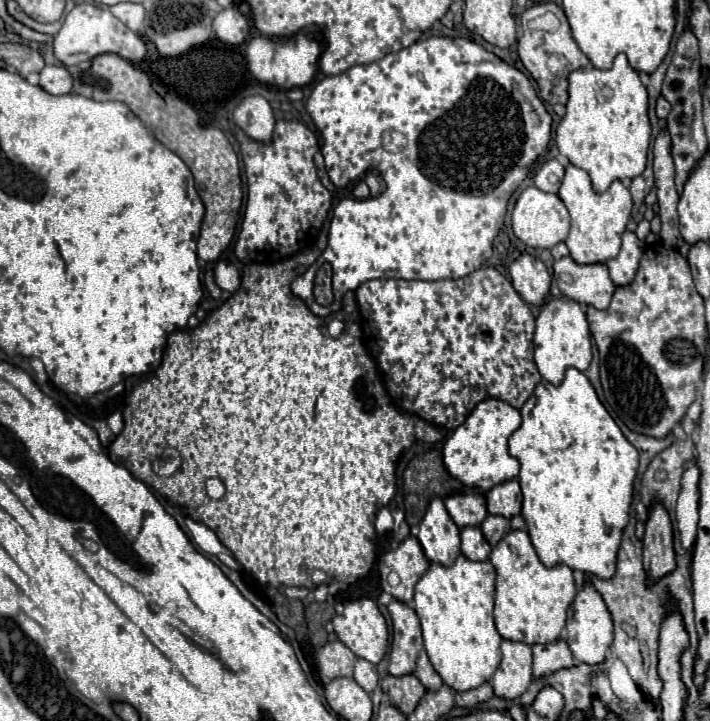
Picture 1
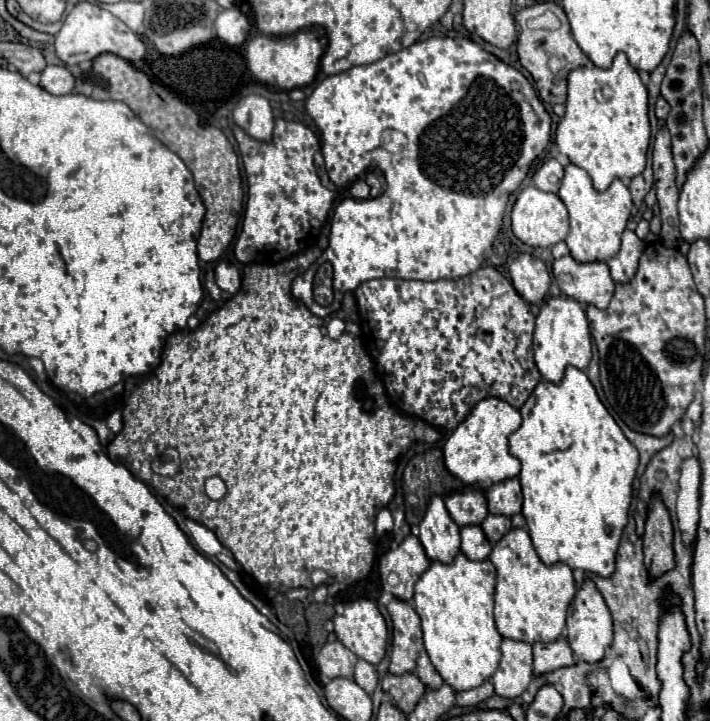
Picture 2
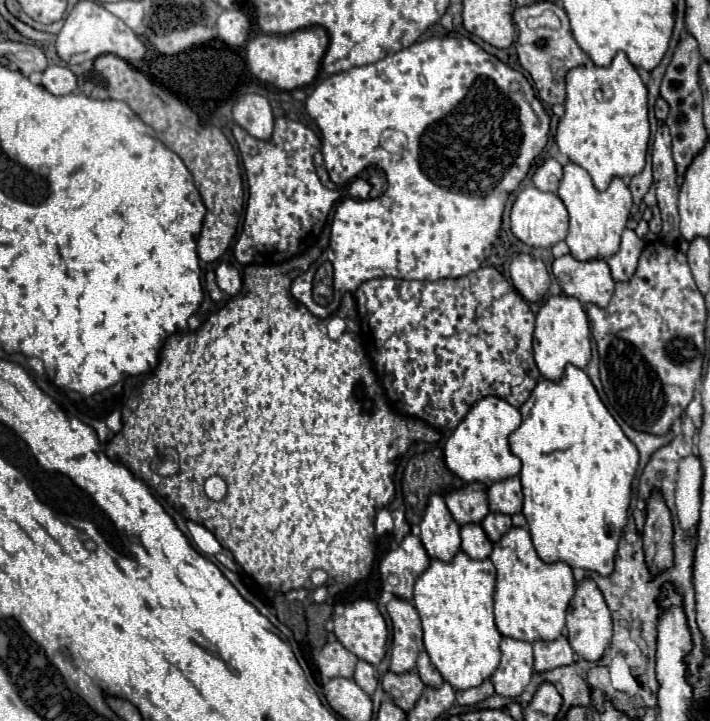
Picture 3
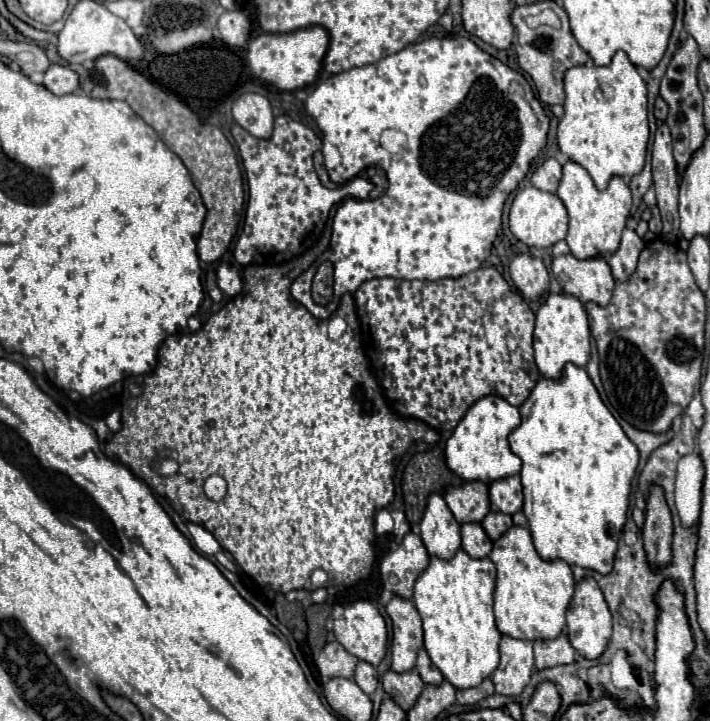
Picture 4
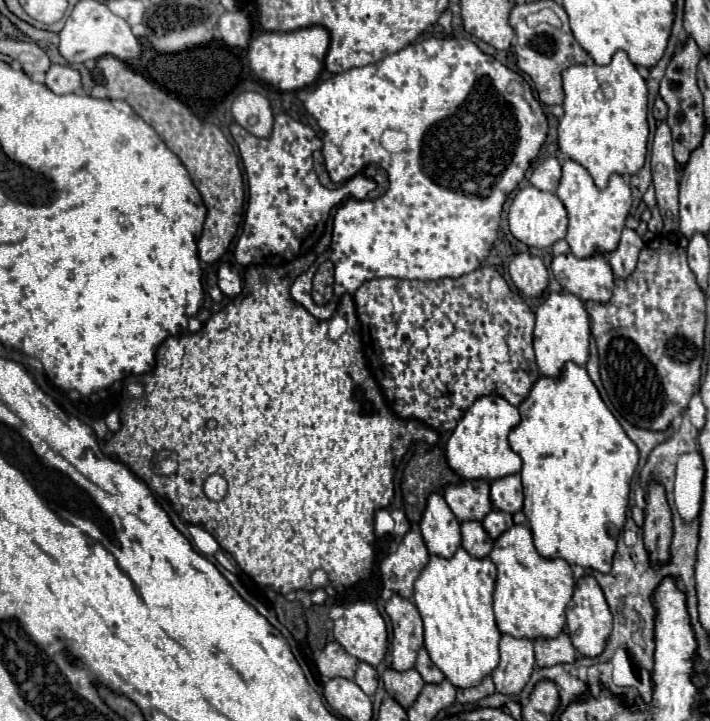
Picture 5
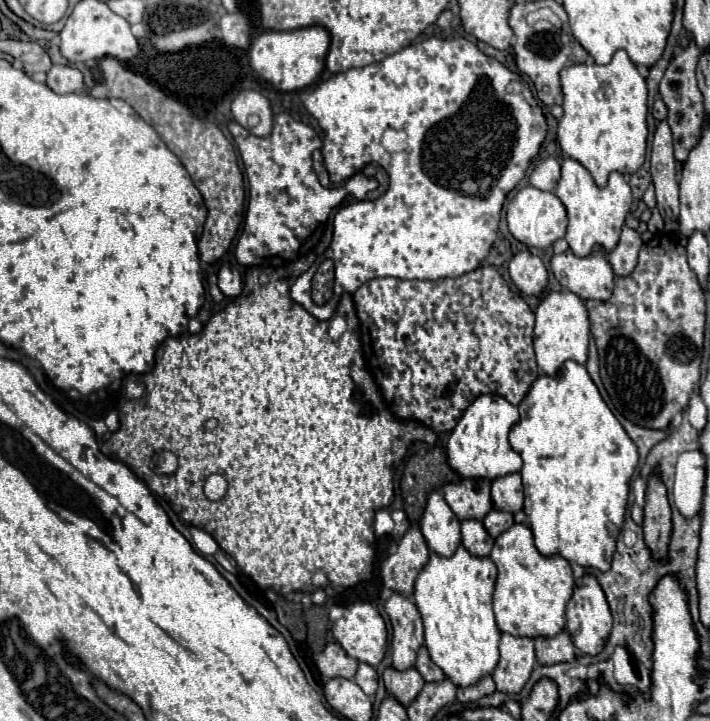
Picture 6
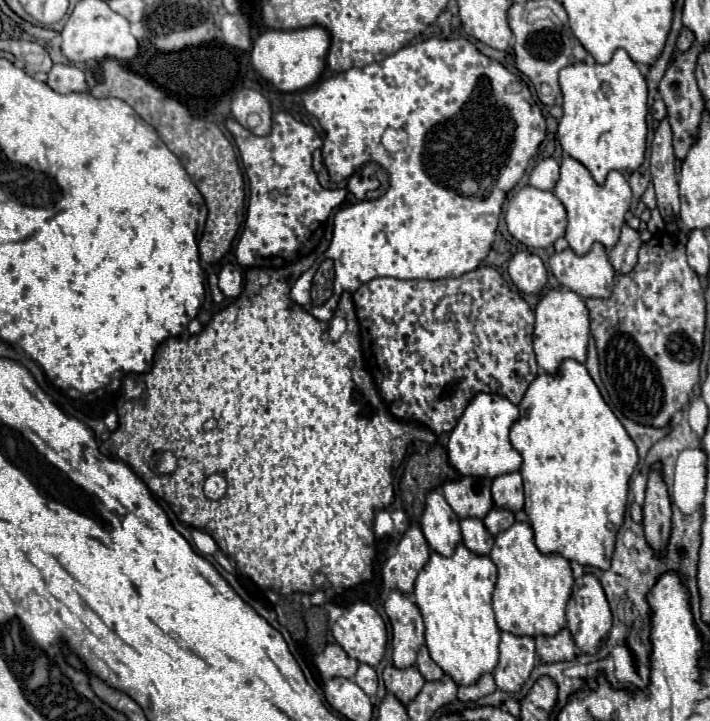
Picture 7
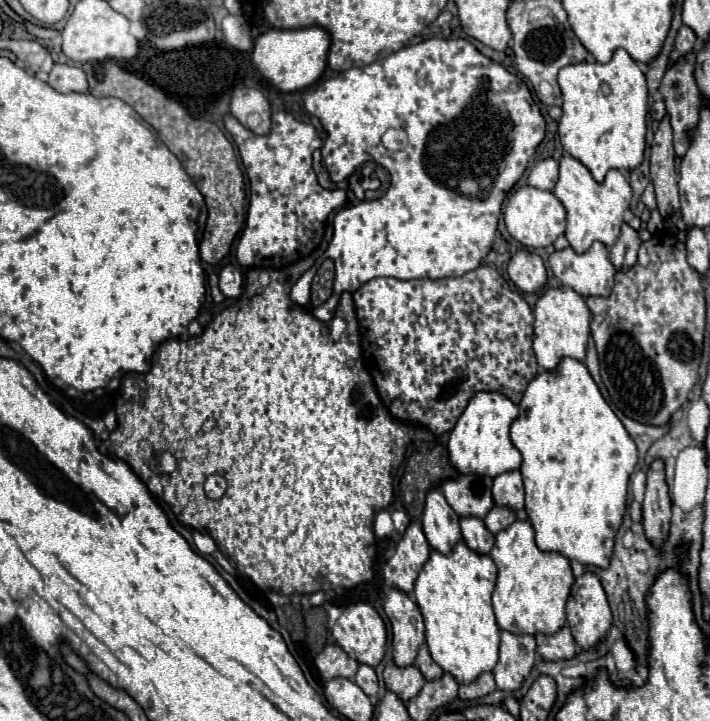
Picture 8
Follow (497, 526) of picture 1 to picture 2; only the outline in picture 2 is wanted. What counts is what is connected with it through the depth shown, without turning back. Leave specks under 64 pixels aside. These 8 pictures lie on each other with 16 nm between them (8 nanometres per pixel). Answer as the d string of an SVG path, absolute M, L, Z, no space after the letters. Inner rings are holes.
M488 514L480 526L482 526L484 534L488 536L488 540L492 544L496 544L496 540L500 540L500 536L504 536L504 532L508 532L512 528L512 522L510 522L508 516Z

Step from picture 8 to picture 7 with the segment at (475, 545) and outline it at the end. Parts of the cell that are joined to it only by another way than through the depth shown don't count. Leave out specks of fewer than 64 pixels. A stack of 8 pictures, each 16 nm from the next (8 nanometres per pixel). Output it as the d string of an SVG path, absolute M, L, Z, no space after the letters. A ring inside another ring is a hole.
M464 518L460 520L462 526L462 542L476 554L488 554L494 544L494 536L484 528L480 518Z

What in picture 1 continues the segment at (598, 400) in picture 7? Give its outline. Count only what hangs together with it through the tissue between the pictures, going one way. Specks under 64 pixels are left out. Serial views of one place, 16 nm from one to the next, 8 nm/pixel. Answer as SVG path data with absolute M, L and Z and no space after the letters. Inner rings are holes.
M568 368L558 386L542 380L520 408L520 414L522 424L510 436L510 454L520 462L518 480L524 494L522 516L538 558L546 566L566 564L572 570L610 578L616 572L616 552L622 530L628 524L638 470L638 450L624 438L614 418L602 406L586 374L576 368Z

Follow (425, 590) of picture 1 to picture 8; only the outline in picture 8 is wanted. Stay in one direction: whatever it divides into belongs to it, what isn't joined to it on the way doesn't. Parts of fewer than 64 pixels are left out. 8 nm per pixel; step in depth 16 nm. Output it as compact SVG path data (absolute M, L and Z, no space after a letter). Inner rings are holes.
M460 540L452 554L442 554L438 550L430 552L428 562L420 570L416 578L414 598L422 610L426 624L426 644L430 648L436 664L442 666L444 672L450 672L460 684L468 684L476 680L482 672L490 672L498 660L498 644L500 644L500 628L496 628L496 616L492 610L492 590L496 584L496 564L488 554L478 554Z

